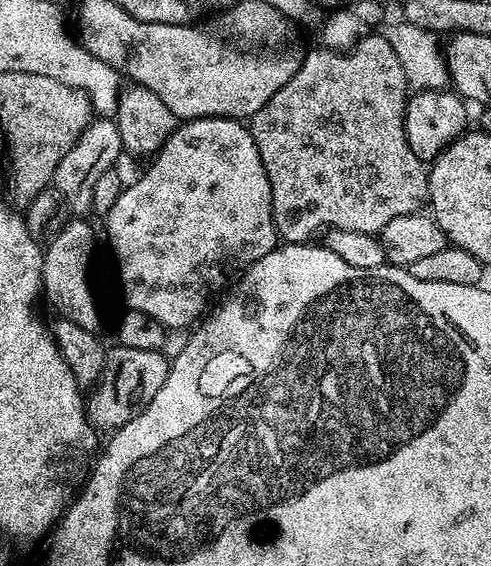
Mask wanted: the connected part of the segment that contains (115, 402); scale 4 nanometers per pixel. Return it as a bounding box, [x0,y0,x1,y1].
[86,344,170,431]

